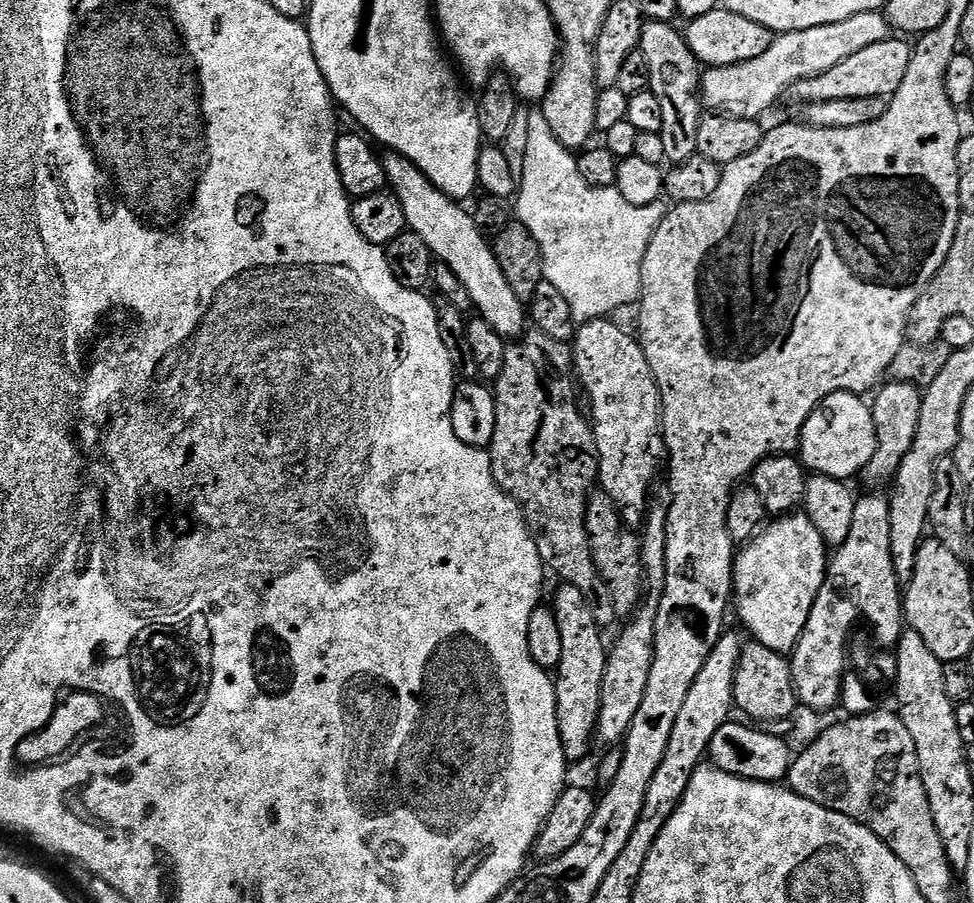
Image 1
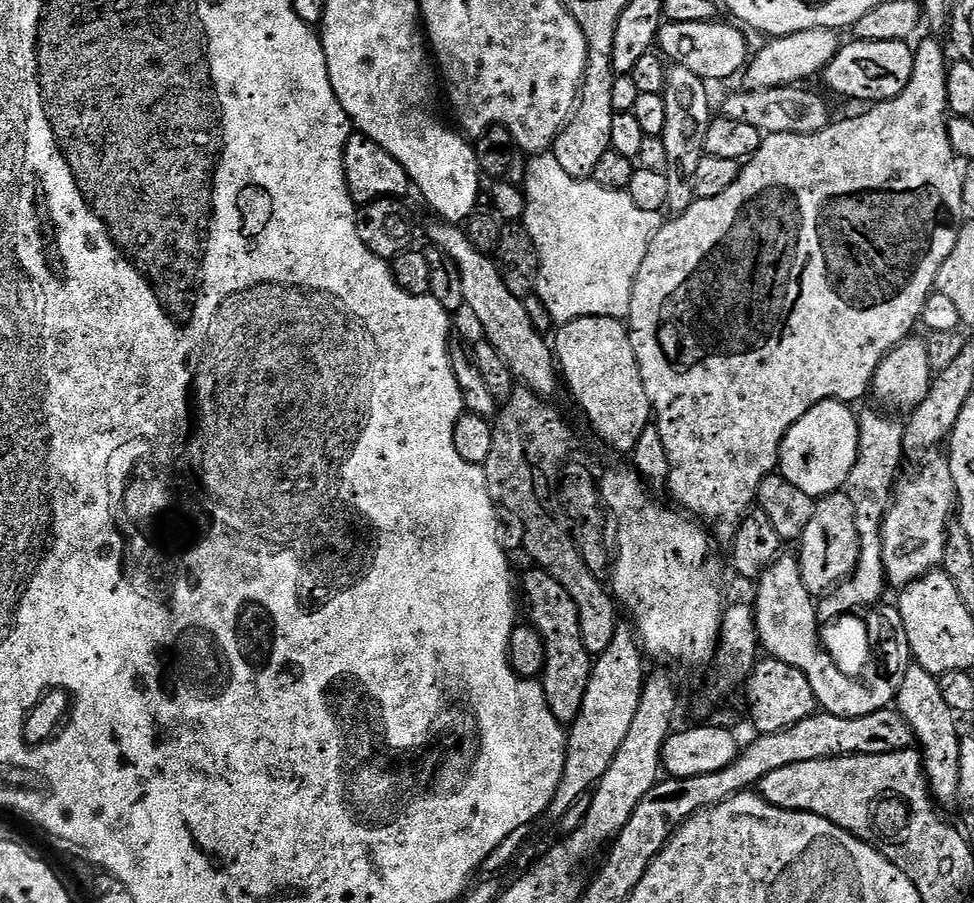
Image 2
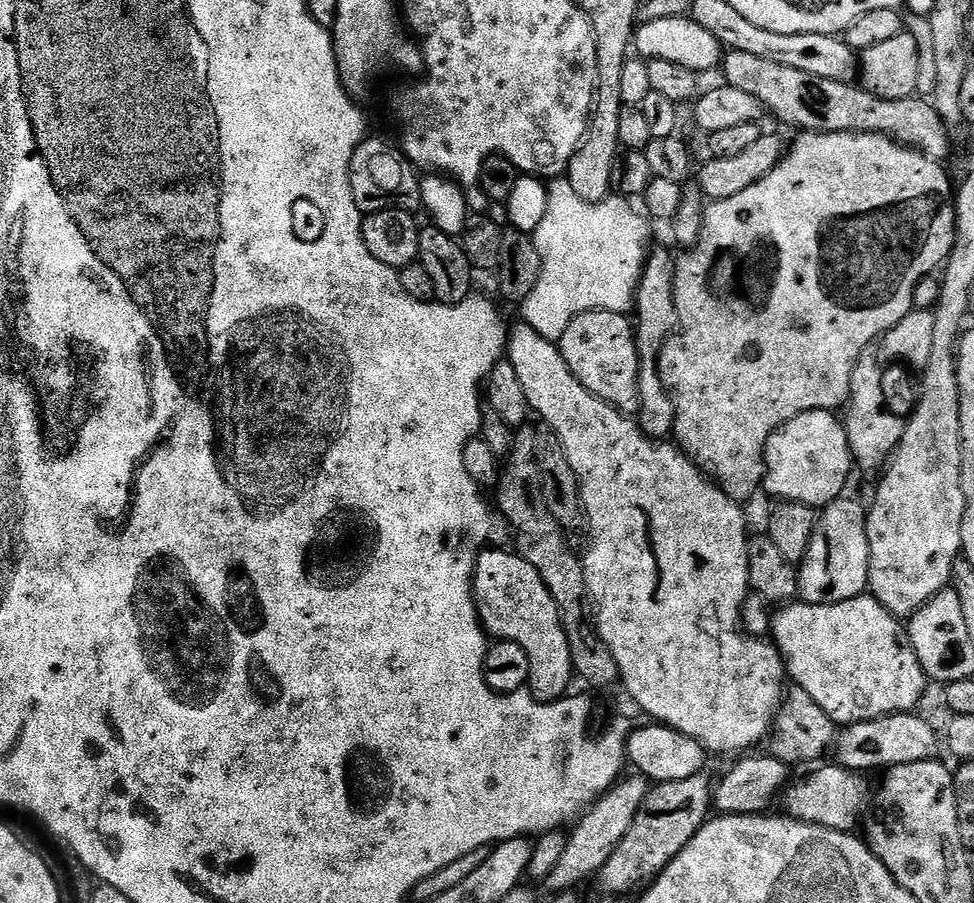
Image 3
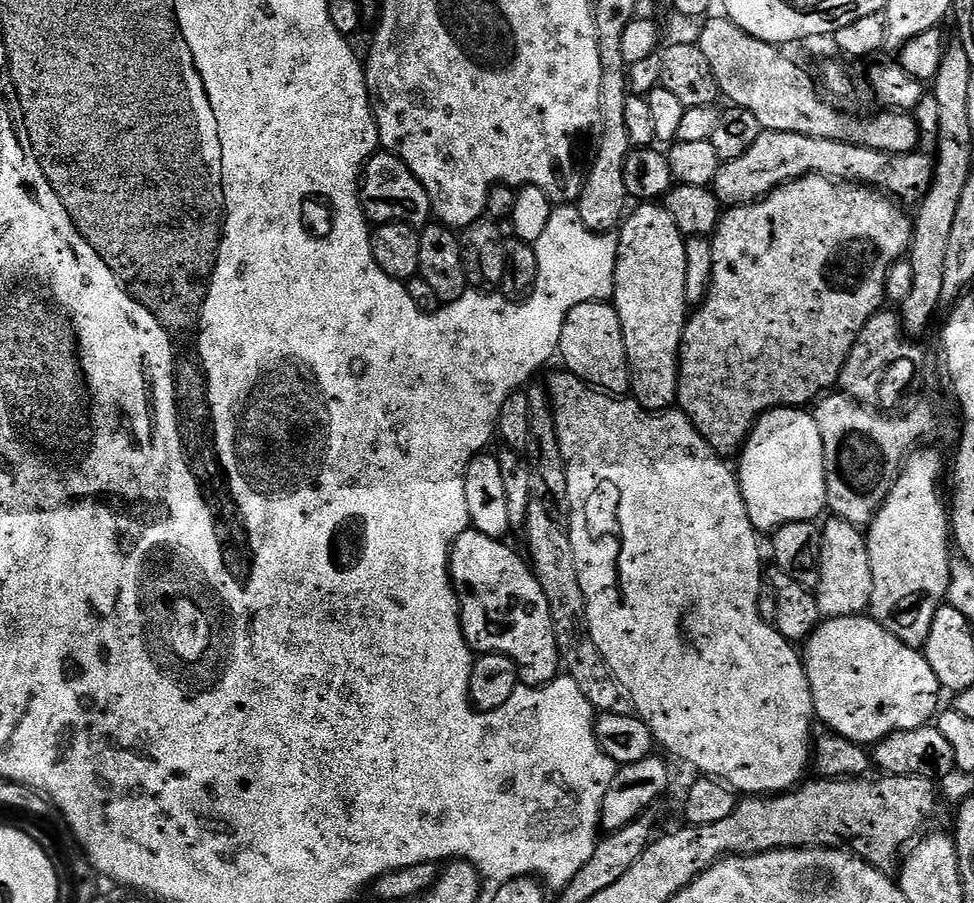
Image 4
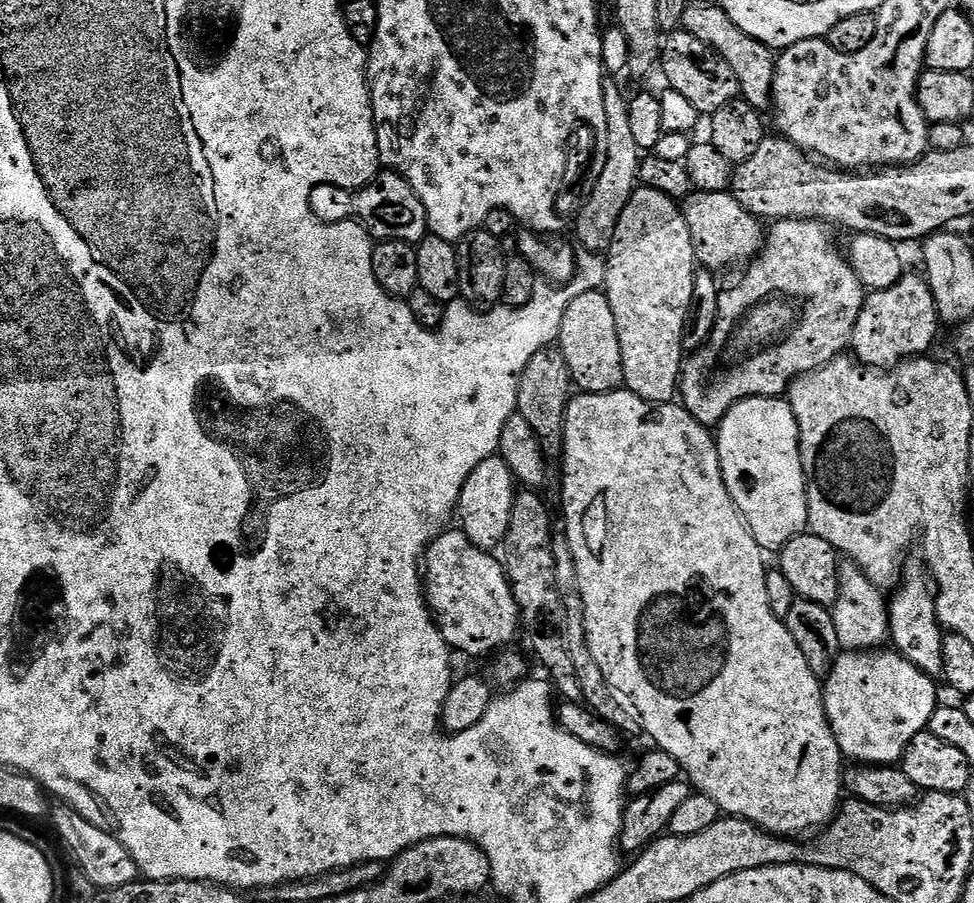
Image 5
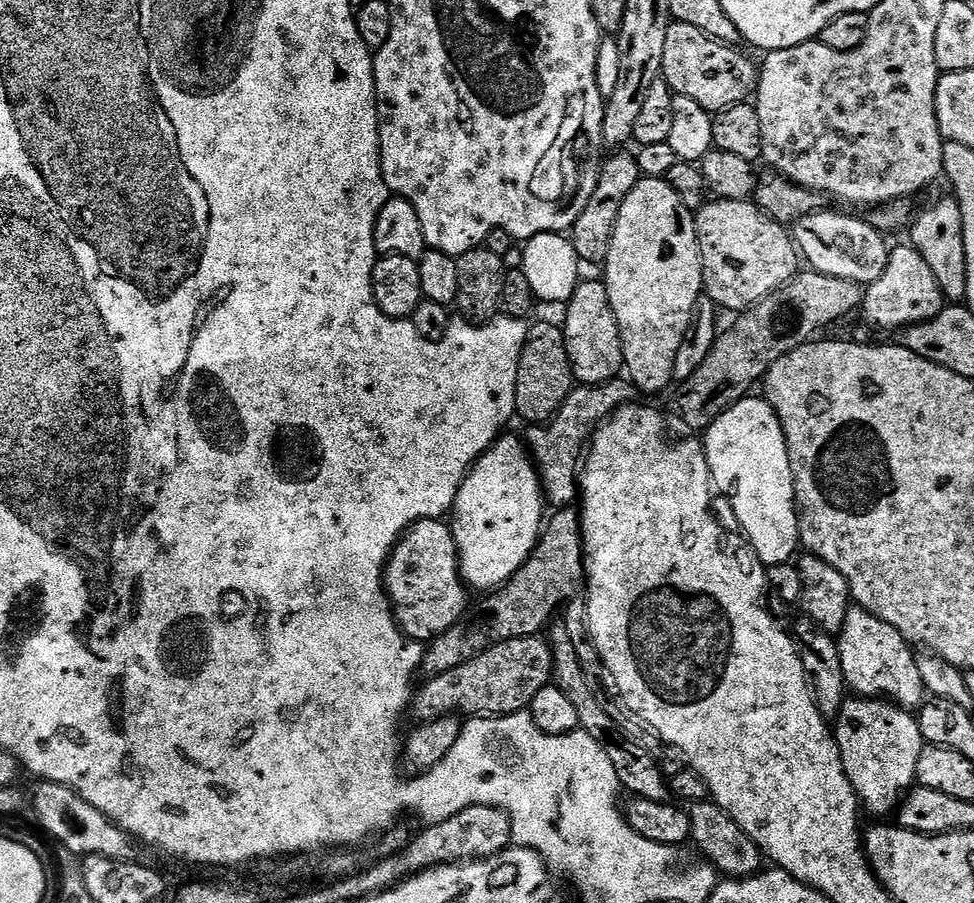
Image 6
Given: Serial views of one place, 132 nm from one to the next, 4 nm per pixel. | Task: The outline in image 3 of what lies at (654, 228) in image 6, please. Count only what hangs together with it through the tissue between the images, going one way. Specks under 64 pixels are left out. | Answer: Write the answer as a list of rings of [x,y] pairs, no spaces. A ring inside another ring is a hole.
[[[666,249],[649,251],[644,261],[644,273],[640,276],[640,285],[636,287],[634,305],[634,331],[636,349],[640,359],[638,370],[638,423],[651,440],[664,442],[675,433],[676,411],[662,386],[660,377],[660,351],[668,337],[676,328],[676,307],[674,306],[674,278],[676,277],[676,260]]]

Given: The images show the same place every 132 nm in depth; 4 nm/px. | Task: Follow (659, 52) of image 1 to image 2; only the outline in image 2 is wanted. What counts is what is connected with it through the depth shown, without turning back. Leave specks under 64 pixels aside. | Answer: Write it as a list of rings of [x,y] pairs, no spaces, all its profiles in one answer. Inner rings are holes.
[[[672,64],[666,74],[666,86],[664,87],[664,101],[666,102],[666,130],[662,137],[666,146],[666,170],[670,182],[670,198],[667,211],[679,214],[690,210],[690,206],[696,200],[694,190],[694,178],[698,174],[698,165],[705,156],[706,130],[714,118],[712,112],[712,100],[708,97],[709,85],[694,70],[688,70],[686,66]]]

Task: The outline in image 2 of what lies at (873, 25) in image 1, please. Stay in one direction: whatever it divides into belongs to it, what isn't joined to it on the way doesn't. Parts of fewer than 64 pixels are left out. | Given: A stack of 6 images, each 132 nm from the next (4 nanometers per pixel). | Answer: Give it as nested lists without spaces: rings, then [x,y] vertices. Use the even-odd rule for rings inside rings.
[[[835,28],[802,30],[789,36],[778,36],[767,41],[760,53],[753,55],[743,73],[745,89],[781,88],[787,84],[797,86],[808,82],[811,76],[819,77],[842,47],[841,33]]]

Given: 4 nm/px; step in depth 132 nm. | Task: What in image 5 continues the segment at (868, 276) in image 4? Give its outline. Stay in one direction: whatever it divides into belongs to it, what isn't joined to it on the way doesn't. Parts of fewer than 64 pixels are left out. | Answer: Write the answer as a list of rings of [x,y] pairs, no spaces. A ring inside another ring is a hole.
[[[823,220],[775,221],[767,229],[759,256],[747,265],[744,280],[721,291],[718,298],[720,316],[712,332],[711,346],[685,359],[678,393],[679,403],[704,428],[715,429],[728,411],[746,398],[783,397],[802,374],[818,370],[849,351],[854,322],[858,322],[858,314],[862,314],[866,289],[852,269],[851,260],[836,245],[832,232]],[[773,298],[787,298],[792,302],[804,300],[804,312],[802,308],[792,331],[783,340],[753,351],[749,360],[742,361],[725,376],[712,376],[720,356],[716,348],[727,346],[728,339],[731,336],[733,339],[737,331],[738,322],[751,308]]]

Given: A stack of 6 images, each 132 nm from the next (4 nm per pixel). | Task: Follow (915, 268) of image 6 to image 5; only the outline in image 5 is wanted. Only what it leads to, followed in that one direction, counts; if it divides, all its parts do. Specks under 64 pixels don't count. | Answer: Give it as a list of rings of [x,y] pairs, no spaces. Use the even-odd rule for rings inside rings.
[[[905,274],[894,286],[865,295],[862,314],[854,322],[850,352],[866,366],[891,370],[906,360],[923,357],[940,328],[942,321],[927,279],[923,275]]]

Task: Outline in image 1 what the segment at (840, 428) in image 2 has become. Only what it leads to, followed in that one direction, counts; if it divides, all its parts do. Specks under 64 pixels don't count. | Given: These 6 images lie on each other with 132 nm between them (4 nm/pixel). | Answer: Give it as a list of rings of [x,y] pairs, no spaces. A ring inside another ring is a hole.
[[[835,392],[806,418],[800,431],[798,459],[809,473],[848,482],[851,476],[863,473],[875,449],[876,427],[869,401],[855,392]]]

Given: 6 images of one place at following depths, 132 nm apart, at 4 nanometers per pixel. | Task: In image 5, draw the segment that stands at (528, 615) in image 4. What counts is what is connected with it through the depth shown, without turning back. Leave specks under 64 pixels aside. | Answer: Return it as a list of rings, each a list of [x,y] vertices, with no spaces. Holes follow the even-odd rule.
[[[445,530],[440,533],[439,536],[436,537],[435,540],[432,541],[431,544],[428,545],[426,551],[422,556],[422,579],[424,581],[424,594],[425,597],[433,611],[435,613],[435,621],[436,625],[440,627],[440,633],[442,634],[442,638],[445,642],[448,643],[449,649],[455,650],[457,653],[465,652],[468,656],[488,656],[491,657],[493,654],[507,649],[509,646],[515,645],[512,644],[522,632],[522,625],[520,622],[520,607],[518,606],[518,602],[514,598],[514,594],[512,593],[512,587],[510,586],[510,582],[508,581],[508,574],[504,570],[504,565],[501,563],[499,559],[496,560],[492,557],[493,553],[491,551],[485,550],[477,546],[474,542],[470,542],[470,538],[463,530],[455,530],[456,532],[452,532],[453,530]]]

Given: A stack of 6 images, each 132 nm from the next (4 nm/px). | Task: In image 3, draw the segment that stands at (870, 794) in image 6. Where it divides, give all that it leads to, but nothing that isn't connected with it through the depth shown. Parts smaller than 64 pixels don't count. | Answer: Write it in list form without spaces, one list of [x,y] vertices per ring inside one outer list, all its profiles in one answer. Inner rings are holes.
[[[793,602],[783,605],[783,607],[773,615],[770,636],[776,648],[780,651],[780,655],[784,657],[784,666],[791,683],[795,685],[795,687],[806,690],[806,694],[810,694],[810,698],[814,698],[814,702],[818,702],[818,706],[822,706],[822,710],[826,710],[826,714],[830,714],[830,718],[838,726],[866,722],[874,718],[889,716],[895,712],[913,711],[913,709],[917,707],[915,704],[924,696],[926,677],[922,666],[918,662],[918,658],[914,654],[914,646],[910,642],[905,625],[901,623],[897,616],[889,612],[883,613],[882,618],[884,620],[848,620],[848,610],[850,610],[848,604],[806,604],[803,602]]]

